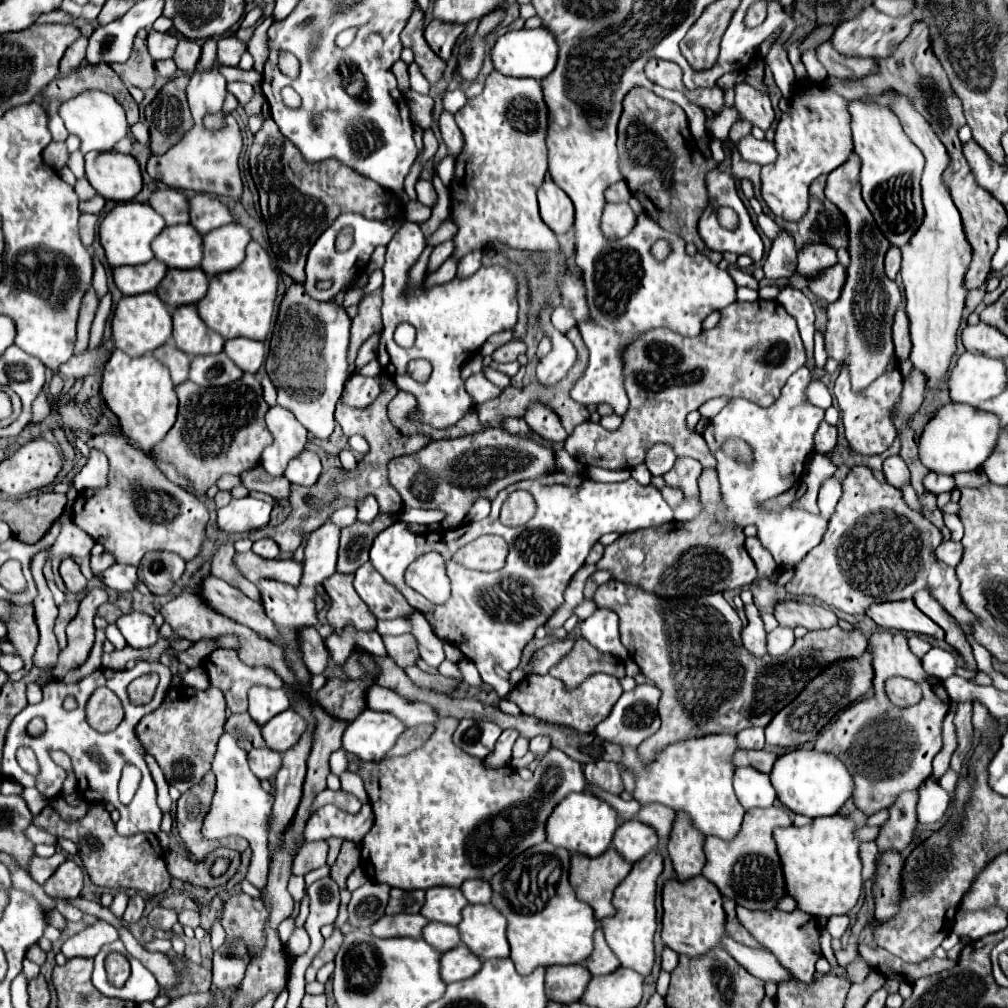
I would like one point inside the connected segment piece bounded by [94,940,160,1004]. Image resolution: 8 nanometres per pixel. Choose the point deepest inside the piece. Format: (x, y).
(141, 985)

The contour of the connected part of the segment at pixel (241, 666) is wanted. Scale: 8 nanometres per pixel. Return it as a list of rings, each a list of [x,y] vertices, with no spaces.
[[[214,650],[210,656],[204,658],[202,668],[208,674],[210,686],[216,686],[224,692],[228,710],[232,714],[246,712],[248,700],[246,692],[254,684],[264,684],[264,686],[274,686],[282,688],[284,680],[266,666],[246,666],[236,650]]]

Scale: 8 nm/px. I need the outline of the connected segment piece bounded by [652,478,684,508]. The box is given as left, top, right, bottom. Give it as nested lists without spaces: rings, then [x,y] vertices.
[[[652,478],[652,486],[656,486],[660,492],[662,492],[662,496],[664,496],[664,500],[672,506],[672,508],[676,508],[680,502],[682,502],[682,490],[680,488],[674,488],[674,486],[668,486],[662,478]]]

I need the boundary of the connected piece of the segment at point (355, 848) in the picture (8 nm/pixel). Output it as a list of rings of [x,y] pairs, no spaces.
[[[344,842],[338,860],[330,866],[330,876],[340,888],[346,888],[346,876],[360,864],[360,844]]]

